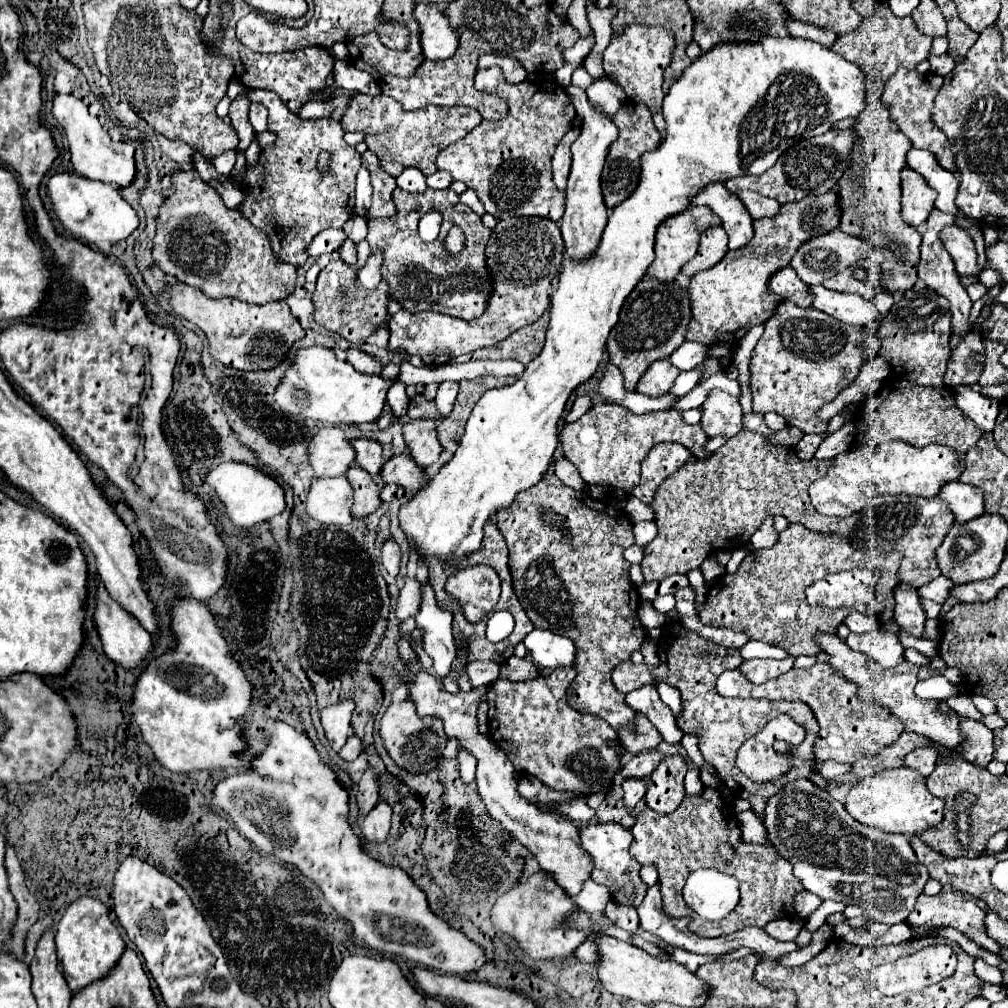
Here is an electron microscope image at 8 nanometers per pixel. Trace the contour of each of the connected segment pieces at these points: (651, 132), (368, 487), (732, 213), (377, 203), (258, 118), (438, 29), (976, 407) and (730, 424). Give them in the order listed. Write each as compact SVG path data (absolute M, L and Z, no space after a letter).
M625 102L623 108L611 116L611 120L619 128L619 138L609 148L605 168L603 168L603 178L601 178L607 208L617 206L619 202L623 202L625 198L631 196L631 192L637 188L637 182L639 182L639 172L641 172L639 156L643 152L655 150L657 144L661 142L661 134L655 128L655 124L651 120L651 112L649 112L649 108L645 104Z
M353 466L347 470L347 478L351 486L355 488L355 504L353 504L353 516L365 518L373 514L381 506L379 498L379 482L375 476L369 476L369 472Z
M707 184L695 198L695 206L709 206L721 220L729 236L729 250L743 248L753 238L753 218L741 200L725 184Z
M367 150L361 162L371 172L371 184L373 184L373 208L369 208L365 220L379 216L395 216L395 204L393 204L395 180L387 172L381 172L381 166L373 152Z
M251 102L249 120L251 120L255 132L263 132L267 128L267 108L263 104L259 104L259 102Z
M419 2L415 6L415 18L421 26L421 46L427 60L447 60L457 52L457 30L449 24L449 18L439 6Z
M967 386L955 388L955 400L957 400L957 406L963 410L963 414L969 416L983 432L995 428L995 418L1001 408L999 400L985 398L979 392L969 390Z
M715 390L709 394L709 398L703 402L703 418L701 428L707 432L707 436L725 436L733 438L741 428L741 404L735 396Z

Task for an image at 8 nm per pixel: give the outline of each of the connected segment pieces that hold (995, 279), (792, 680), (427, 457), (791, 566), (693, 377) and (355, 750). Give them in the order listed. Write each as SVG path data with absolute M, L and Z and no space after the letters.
M985 268L985 270L981 272L981 276L979 276L979 282L985 284L987 288L993 288L993 286L1003 284L1003 278L1001 278L1001 274L999 274L997 270L993 270L993 268Z
M817 662L805 670L791 668L789 672L777 676L775 680L767 680L765 684L759 686L745 682L739 670L727 670L725 674L719 676L719 690L723 692L723 696L781 698L781 700L805 702L821 726L819 736L813 744L813 752L817 752L817 756L825 760L853 764L857 758L861 760L861 756L873 754L871 750L875 750L875 734L877 734L877 752L881 752L881 748L893 744L903 732L901 720L897 720L887 708L873 704L873 700L861 700L861 696L857 696L857 686L845 680L827 662Z
M431 418L409 420L403 426L403 436L405 436L405 442L411 450L411 456L423 468L431 466L443 450L439 444L435 428L437 428L437 422Z
M789 524L787 530L779 532L775 546L753 550L745 556L735 574L719 576L721 580L711 584L699 618L703 624L731 628L735 632L749 634L753 640L783 646L789 656L819 654L821 648L815 644L815 634L835 634L851 610L825 614L825 608L813 608L805 602L805 588L829 572L857 568L859 554L863 554L863 550L851 548L851 544L841 536L821 536L819 532L809 532L801 524Z
M689 370L689 372L681 372L675 380L675 386L671 388L671 394L675 396L685 396L689 390L693 390L697 386L697 382L701 380L701 372L699 370Z
M351 734L349 740L347 740L347 744L339 750L339 756L341 756L343 760L351 762L351 760L355 760L359 754L361 754L361 740L359 740L355 734Z

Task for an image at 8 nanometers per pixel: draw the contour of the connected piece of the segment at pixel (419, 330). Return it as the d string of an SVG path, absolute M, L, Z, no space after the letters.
M507 218L497 222L485 248L487 266L493 274L493 294L485 314L477 320L451 318L439 312L411 314L399 310L389 320L389 352L417 354L423 364L449 364L453 358L505 340L519 328L533 324L549 310L553 278L561 270L563 238L559 226L547 218Z

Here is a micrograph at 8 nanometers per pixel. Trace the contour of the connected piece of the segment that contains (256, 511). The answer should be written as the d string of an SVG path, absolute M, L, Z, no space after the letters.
M225 462L217 468L213 468L205 482L213 486L213 490L217 492L217 496L225 504L227 514L231 516L235 526L249 528L249 526L255 526L259 522L267 522L285 510L285 492L277 484L277 480L271 478L269 474L265 474L263 470L257 470L249 464Z

